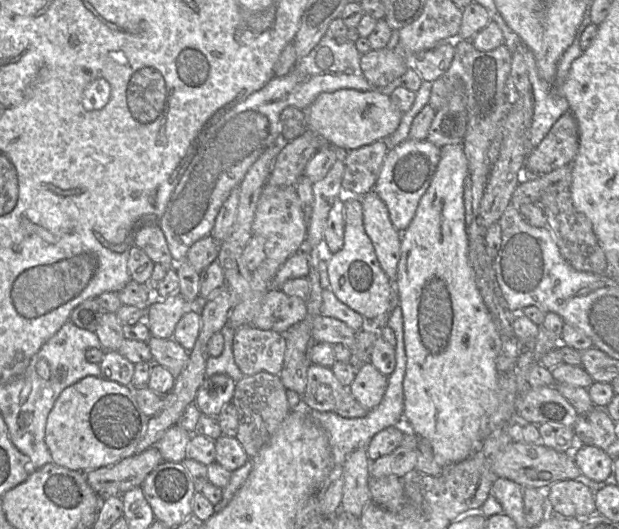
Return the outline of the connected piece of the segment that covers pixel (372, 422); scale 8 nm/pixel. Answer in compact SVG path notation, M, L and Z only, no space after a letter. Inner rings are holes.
M398 305L390 312L386 326L393 331L396 339L396 345L394 346L395 368L387 377L387 388L379 405L369 411L364 417L360 418L344 418L334 412L309 411L311 419L327 436L332 455L332 462L336 465L343 465L347 456L354 450L367 448L371 439L380 431L393 426L403 426L403 379L405 374L406 355L403 343L402 312Z

